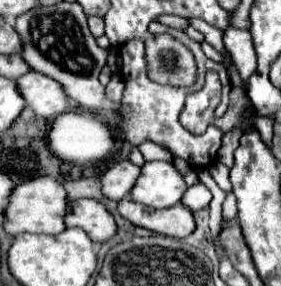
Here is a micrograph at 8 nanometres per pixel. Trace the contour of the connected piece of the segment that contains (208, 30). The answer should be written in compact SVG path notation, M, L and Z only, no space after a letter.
M192 18L192 20L188 20L188 24L190 26L194 26L196 30L200 30L202 34L204 34L204 38L206 38L206 42L214 48L214 50L218 50L224 58L230 58L230 54L228 54L228 50L224 48L224 44L222 44L222 32L218 30L218 28L214 28L214 26L210 26L210 24L206 24L206 22L202 22L202 20L196 20L196 18Z

